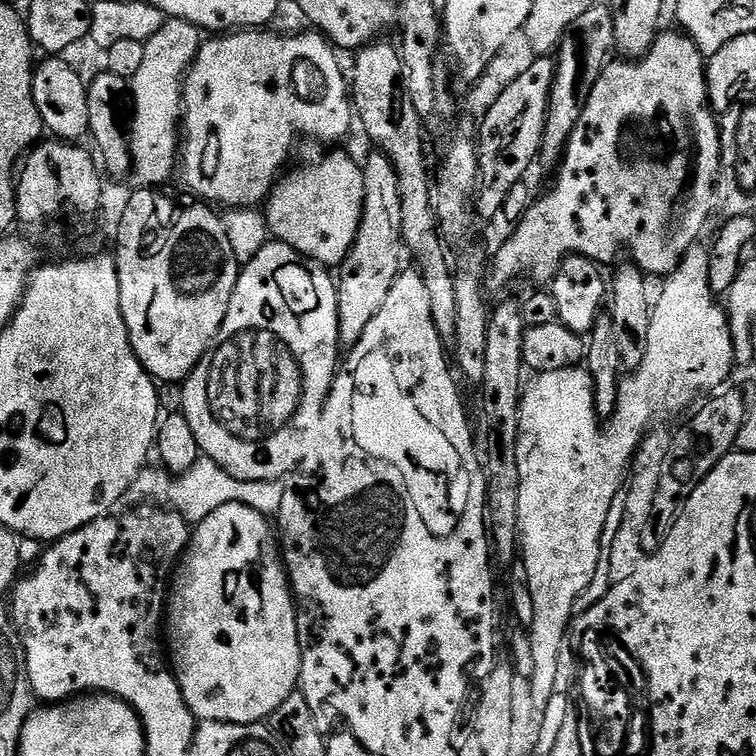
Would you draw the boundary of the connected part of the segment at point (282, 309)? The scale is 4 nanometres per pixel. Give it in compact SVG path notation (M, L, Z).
M269 242L249 264L240 269L240 277L236 283L234 294L230 298L230 306L222 326L218 330L211 349L204 353L196 364L196 369L183 381L184 408L182 414L186 422L190 422L190 430L194 430L194 438L198 442L201 453L213 460L222 470L226 470L239 480L280 480L287 477L300 464L304 450L312 438L312 431L318 426L318 418L322 418L322 410L326 406L328 396L332 392L332 383L336 380L338 365L342 360L340 347L340 293L337 281L327 267L317 260L307 260L300 252L279 242Z

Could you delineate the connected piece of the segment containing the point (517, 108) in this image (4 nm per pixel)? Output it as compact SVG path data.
M538 56L535 57L535 60L530 67L529 70L527 70L525 73L521 74L517 80L514 80L506 90L500 94L498 100L496 100L494 103L491 103L489 105L489 110L482 122L482 126L480 128L480 136L478 135L478 155L480 158L480 182L478 186L478 193L476 196L476 212L477 215L480 217L480 215L486 219L490 220L497 216L499 217L499 214L503 211L504 203L508 198L508 194L510 194L510 190L514 188L519 182L523 181L527 176L525 175L526 172L529 170L532 162L539 157L540 148L542 144L544 143L544 132L545 132L545 122L548 118L548 106L549 106L549 94L552 92L552 86L553 86L553 74L555 72L555 61L548 56Z

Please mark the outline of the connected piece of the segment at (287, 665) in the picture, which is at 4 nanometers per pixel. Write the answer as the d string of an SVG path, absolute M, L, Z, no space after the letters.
M227 504L218 506L214 514L195 525L192 538L188 542L188 551L175 569L174 579L166 596L166 652L170 657L172 672L182 690L182 698L186 698L186 706L190 706L192 715L200 722L213 720L223 724L259 724L272 717L274 710L278 710L278 706L282 706L282 702L286 702L286 698L297 691L300 683L302 637L296 625L296 602L284 567L282 548L269 517L245 504Z

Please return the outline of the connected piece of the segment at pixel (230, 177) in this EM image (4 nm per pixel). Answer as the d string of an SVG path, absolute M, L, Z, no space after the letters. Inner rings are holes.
M236 30L231 34L208 38L212 40L205 39L184 78L182 159L178 168L184 171L185 186L213 205L229 204L227 207L232 210L263 205L285 171L284 163L296 144L296 136L343 141L349 135L347 132L352 124L354 128L350 84L339 64L337 49L328 37L316 30L273 35L268 30ZM292 60L313 60L320 64L320 72L324 75L324 93L317 104L296 92L292 85Z

